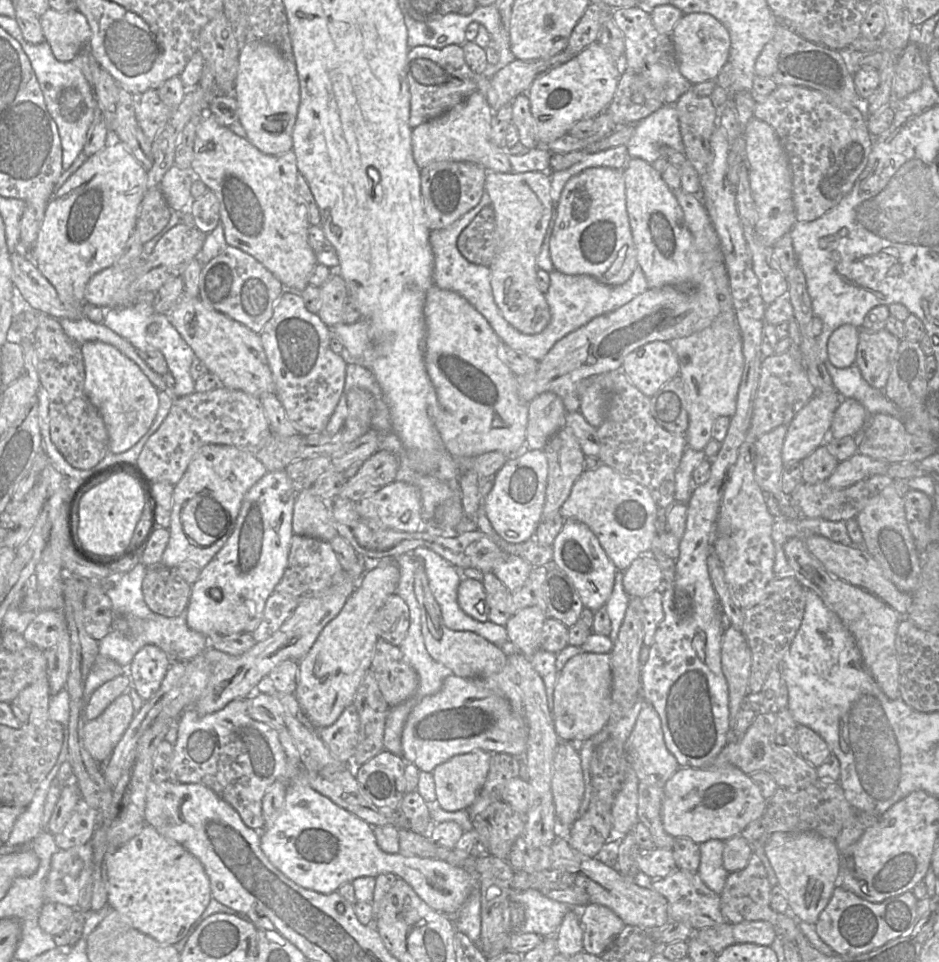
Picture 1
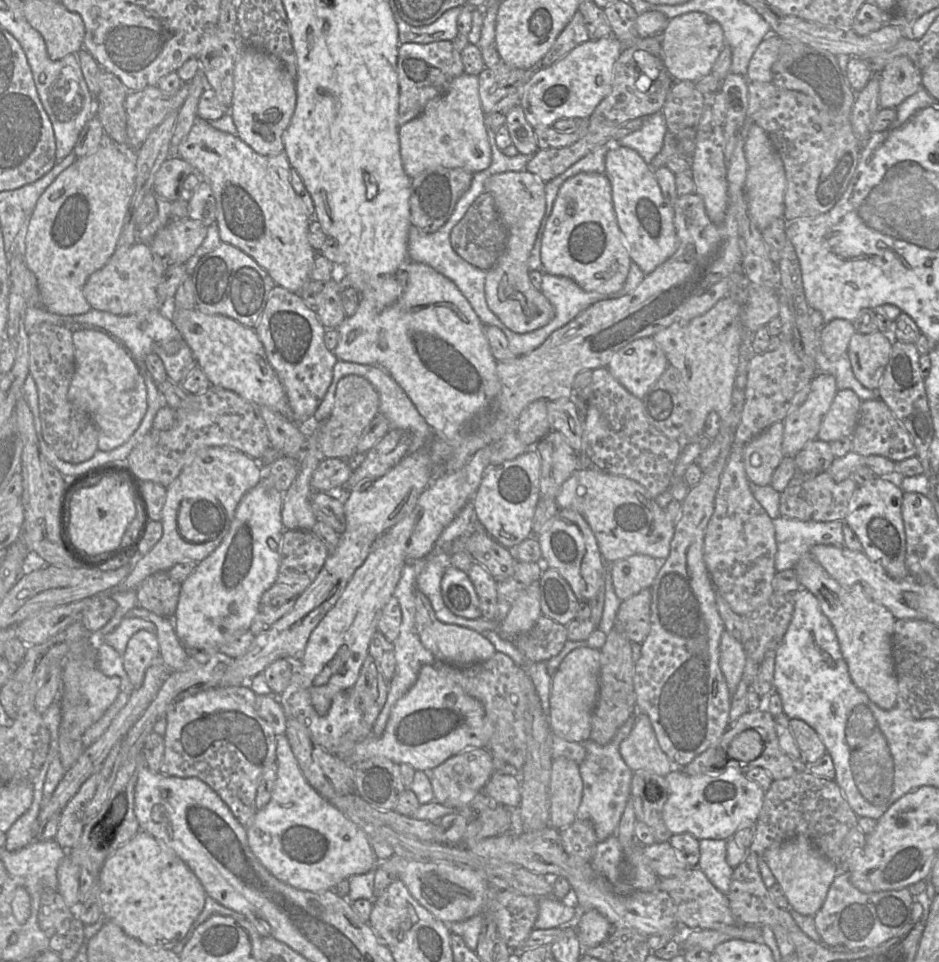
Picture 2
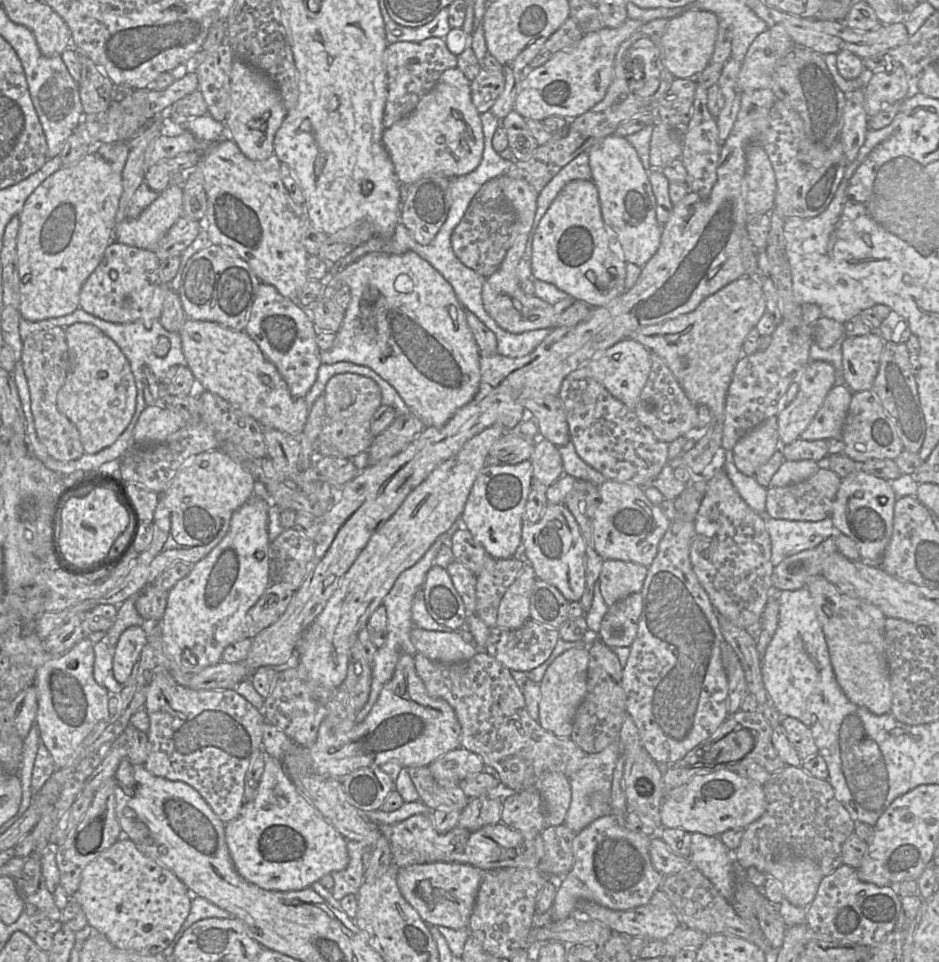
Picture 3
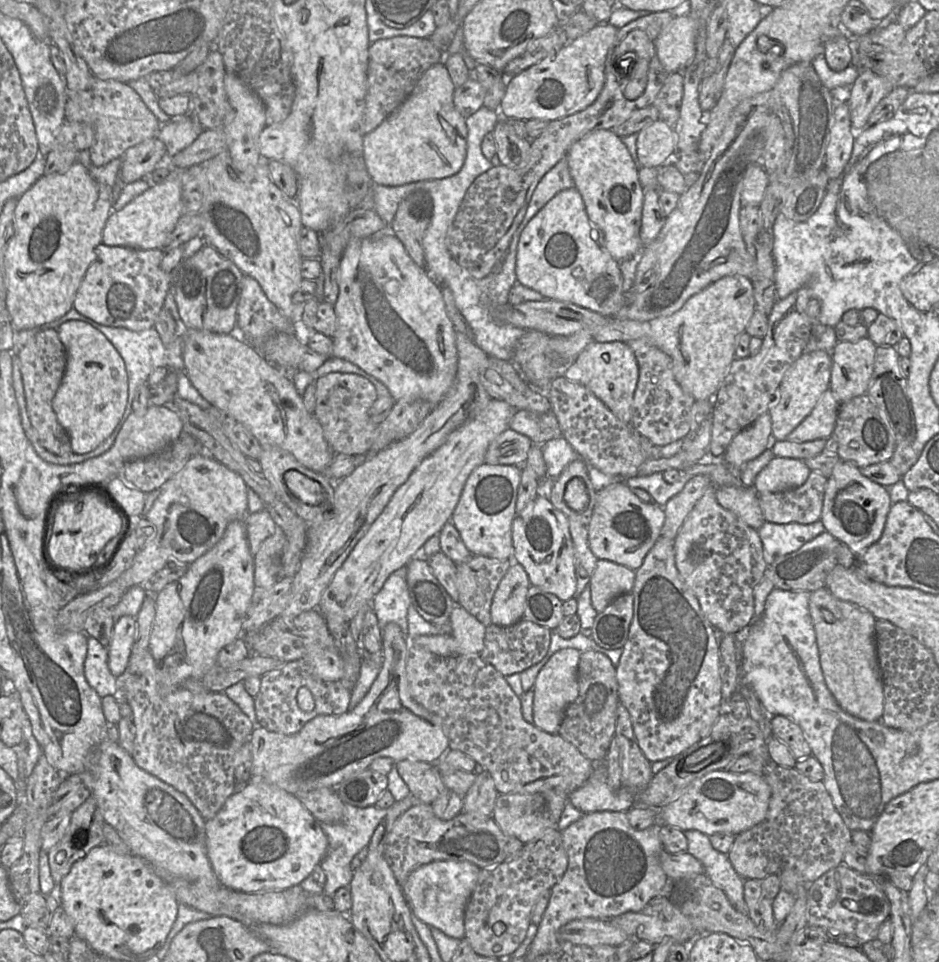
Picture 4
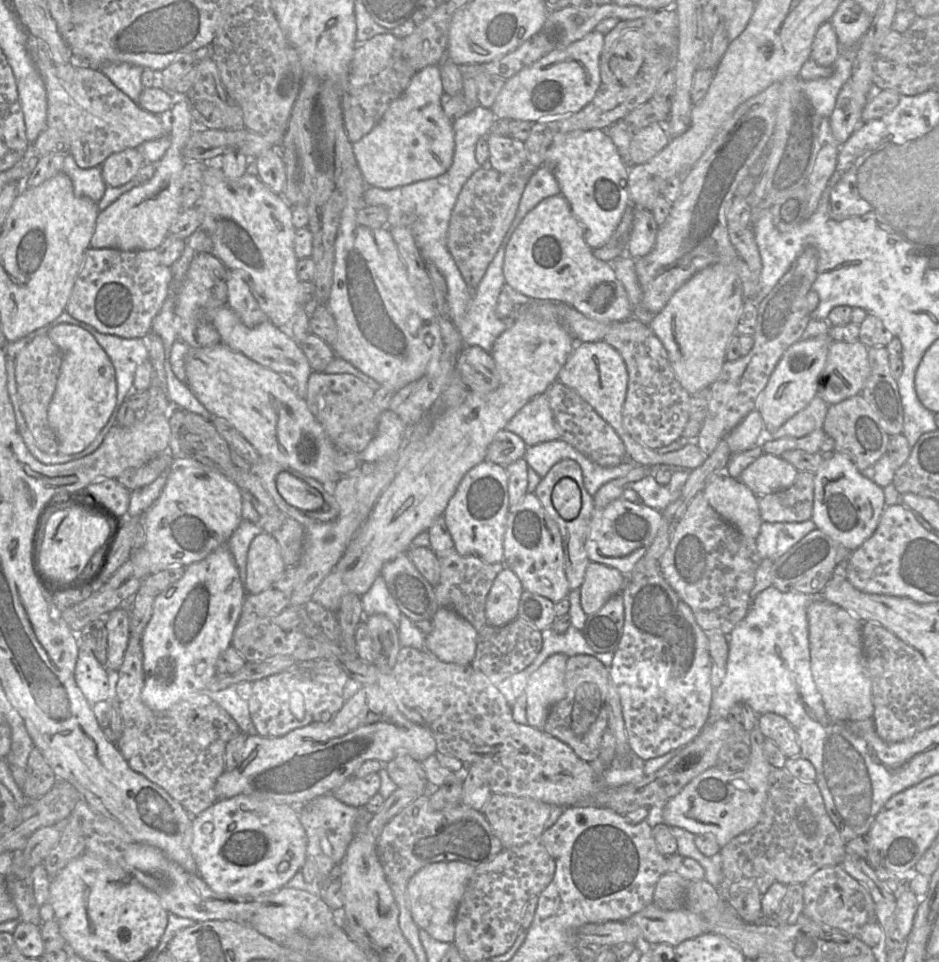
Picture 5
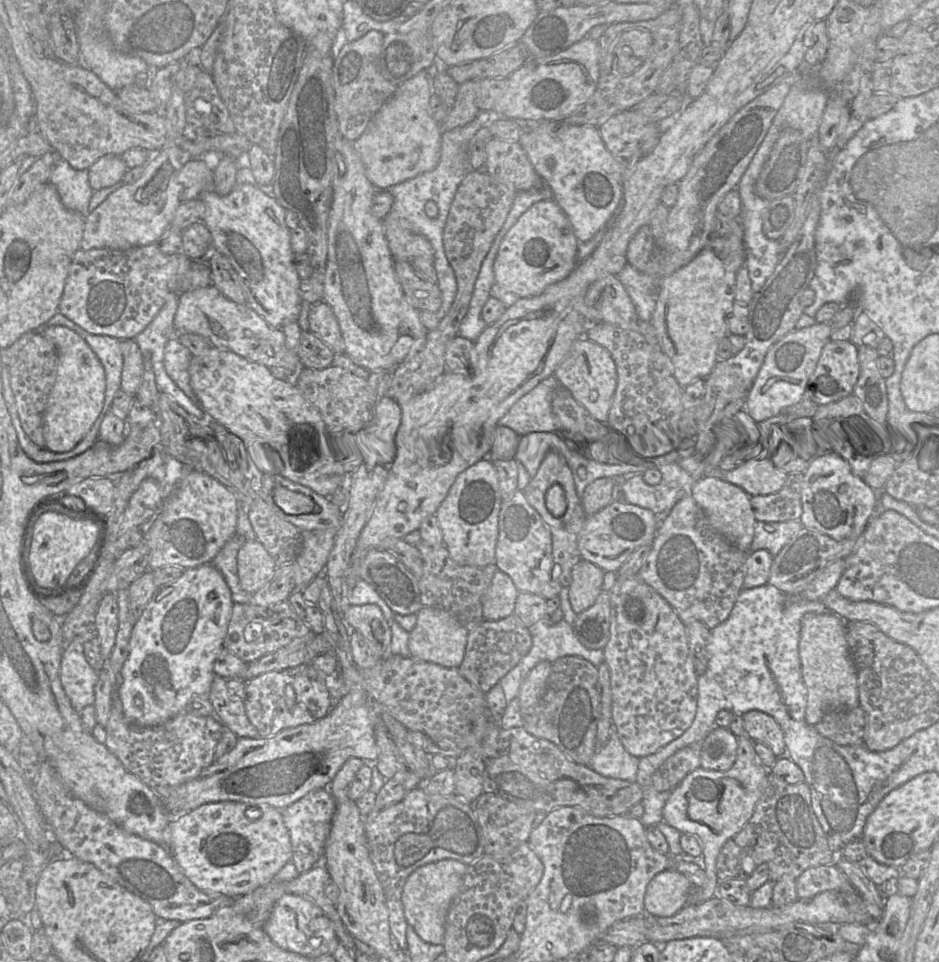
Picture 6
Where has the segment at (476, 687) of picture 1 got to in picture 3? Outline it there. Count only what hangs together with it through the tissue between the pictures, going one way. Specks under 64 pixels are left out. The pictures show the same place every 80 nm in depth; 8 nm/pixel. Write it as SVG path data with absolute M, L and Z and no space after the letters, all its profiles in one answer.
M401 654L396 663L395 670L391 679L384 684L379 692L375 703L372 705L366 716L360 721L343 720L338 724L332 724L331 722L329 722L328 719L325 719L319 727L315 743L308 748L308 751L311 759L311 767L316 773L325 777L340 779L356 770L359 770L360 768L380 766L388 761L394 761L396 763L399 763L404 768L414 766L429 766L432 762L434 762L436 759L440 758L447 752L460 747L460 734L461 726L453 708L444 699L439 697L433 697L428 694L423 681L416 672L413 657L408 654Z

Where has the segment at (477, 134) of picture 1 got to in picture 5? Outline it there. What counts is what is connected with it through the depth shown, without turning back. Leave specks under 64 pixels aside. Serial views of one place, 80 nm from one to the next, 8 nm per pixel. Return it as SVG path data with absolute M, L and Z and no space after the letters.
M430 65L417 72L399 98L394 100L380 121L360 140L353 143L353 152L368 187L392 189L444 174L451 166L455 141L453 122L441 106L444 94L440 66Z

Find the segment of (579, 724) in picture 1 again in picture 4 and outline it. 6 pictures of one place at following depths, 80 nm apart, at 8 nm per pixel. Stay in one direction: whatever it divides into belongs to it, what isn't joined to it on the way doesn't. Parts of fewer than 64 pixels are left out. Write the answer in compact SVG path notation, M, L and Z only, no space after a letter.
M565 648L557 651L539 671L532 687L533 722L540 730L558 734L567 706L578 696L577 668L581 652L575 648Z

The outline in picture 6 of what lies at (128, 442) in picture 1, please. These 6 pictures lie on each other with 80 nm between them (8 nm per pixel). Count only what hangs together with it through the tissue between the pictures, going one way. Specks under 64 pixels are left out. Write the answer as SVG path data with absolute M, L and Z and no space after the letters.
M54 326L43 335L55 345L58 353L57 376L44 413L45 447L51 452L63 453L82 441L101 414L105 400L105 370L86 341L71 329Z

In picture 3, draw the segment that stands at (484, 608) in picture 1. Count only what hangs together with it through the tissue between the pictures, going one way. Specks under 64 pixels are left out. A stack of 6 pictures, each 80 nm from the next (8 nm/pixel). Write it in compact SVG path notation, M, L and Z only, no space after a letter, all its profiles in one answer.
M433 565L419 589L429 615L450 630L464 627L468 612L445 568Z

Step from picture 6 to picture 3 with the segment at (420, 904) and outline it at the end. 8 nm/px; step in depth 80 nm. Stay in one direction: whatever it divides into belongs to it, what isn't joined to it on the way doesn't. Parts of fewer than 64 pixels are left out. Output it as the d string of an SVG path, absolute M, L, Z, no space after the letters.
M429 862L398 869L396 881L405 900L429 926L467 927L484 871L469 864Z

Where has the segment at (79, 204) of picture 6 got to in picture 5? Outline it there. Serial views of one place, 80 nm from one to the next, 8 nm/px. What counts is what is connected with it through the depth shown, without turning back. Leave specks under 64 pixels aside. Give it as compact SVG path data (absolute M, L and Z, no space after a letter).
M66 155L61 172L71 179L76 196L88 197L96 203L103 197L107 186L100 166L83 169L75 163L71 155Z

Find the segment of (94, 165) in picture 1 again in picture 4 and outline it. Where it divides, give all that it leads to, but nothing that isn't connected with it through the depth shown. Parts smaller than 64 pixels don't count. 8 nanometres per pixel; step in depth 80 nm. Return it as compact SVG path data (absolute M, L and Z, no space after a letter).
M77 161L63 173L42 176L17 199L13 235L7 243L4 256L6 306L15 332L50 323L73 308L76 292L87 269L95 260L95 248L101 244L103 229L113 211L114 188L95 181L89 168Z

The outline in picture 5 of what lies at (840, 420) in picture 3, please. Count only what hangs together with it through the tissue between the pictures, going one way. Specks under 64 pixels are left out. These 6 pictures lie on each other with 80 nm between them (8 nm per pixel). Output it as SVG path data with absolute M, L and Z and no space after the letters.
M819 397L811 402L773 433L765 433L762 441L778 439L782 437L801 438L816 429L823 429L823 423L829 405Z

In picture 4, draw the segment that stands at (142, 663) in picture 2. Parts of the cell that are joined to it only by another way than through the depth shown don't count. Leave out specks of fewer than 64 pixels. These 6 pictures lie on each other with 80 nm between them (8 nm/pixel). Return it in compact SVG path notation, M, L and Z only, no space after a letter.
M122 616L113 626L112 641L108 648L108 665L115 678L126 670L137 632L136 620L131 616Z

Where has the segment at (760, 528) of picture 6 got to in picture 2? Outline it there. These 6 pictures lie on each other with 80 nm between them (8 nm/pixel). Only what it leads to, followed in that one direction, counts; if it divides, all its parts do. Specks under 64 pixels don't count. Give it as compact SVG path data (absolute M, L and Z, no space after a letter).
M779 516L772 519L775 532L776 554L775 554L775 570L783 571L794 568L798 560L810 554L810 550L814 545L834 545L843 546L843 521L800 521L797 519Z

